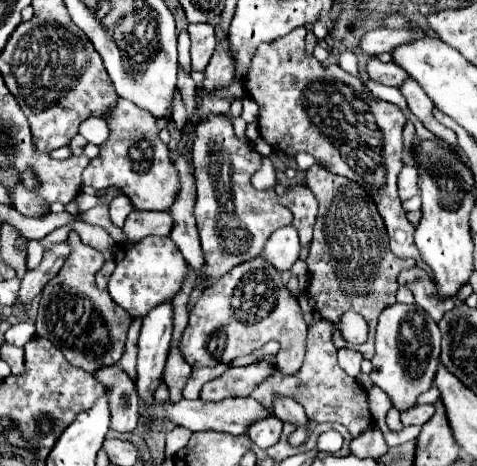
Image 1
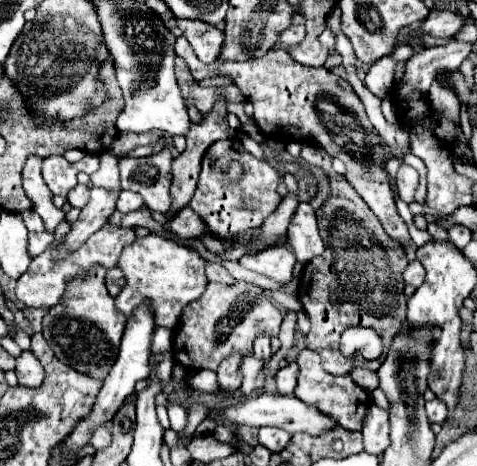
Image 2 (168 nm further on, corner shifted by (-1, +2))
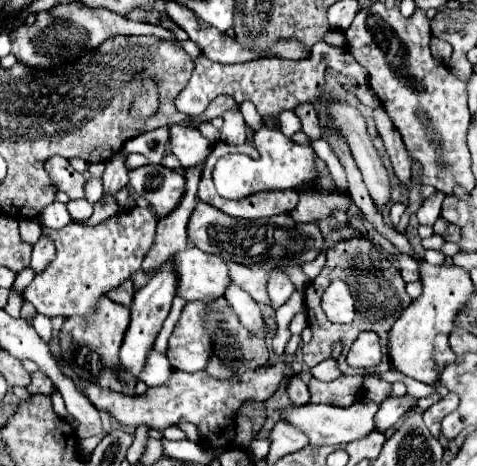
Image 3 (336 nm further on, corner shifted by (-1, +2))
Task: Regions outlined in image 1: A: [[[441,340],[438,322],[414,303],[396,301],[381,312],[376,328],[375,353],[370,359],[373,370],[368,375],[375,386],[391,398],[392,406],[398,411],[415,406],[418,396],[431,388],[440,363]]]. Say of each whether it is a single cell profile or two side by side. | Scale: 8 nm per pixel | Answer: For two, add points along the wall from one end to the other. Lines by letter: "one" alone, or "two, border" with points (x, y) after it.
A: one

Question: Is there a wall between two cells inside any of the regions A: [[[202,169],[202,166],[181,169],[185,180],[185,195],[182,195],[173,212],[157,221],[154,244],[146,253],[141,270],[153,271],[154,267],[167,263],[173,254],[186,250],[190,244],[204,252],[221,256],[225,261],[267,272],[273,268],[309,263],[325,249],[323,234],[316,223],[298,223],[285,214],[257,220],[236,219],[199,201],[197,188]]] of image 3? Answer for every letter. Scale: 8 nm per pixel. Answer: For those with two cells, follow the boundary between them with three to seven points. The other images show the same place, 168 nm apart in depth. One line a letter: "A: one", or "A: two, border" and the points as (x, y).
A: two, border (198, 200), (186, 224), (186, 237), (190, 243)

